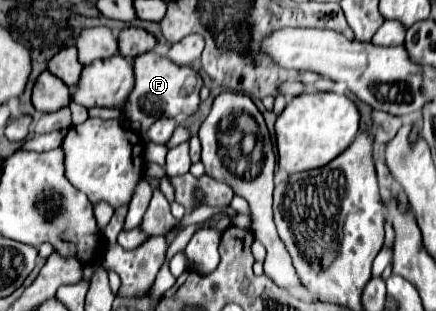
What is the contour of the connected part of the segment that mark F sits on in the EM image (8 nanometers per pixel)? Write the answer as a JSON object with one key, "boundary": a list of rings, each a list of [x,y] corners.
{"boundary":[[[150,51],[134,57],[134,87],[130,91],[128,103],[124,103],[120,109],[118,107],[92,107],[88,113],[90,117],[100,117],[100,119],[122,119],[126,115],[128,121],[140,121],[142,131],[150,127],[160,117],[176,117],[176,115],[192,115],[196,113],[200,105],[200,89],[202,89],[202,77],[186,65],[176,65],[174,61]]]}

